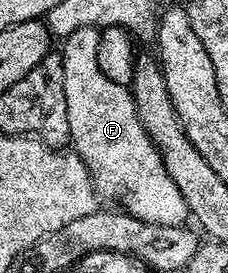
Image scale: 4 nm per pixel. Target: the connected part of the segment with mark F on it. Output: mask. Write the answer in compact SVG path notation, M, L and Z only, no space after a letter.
M81 26L61 39L60 46L70 142L74 153L79 154L89 168L95 191L103 199L118 197L125 213L145 222L169 226L185 223L191 212L140 120L133 94L100 72L100 63L96 60L99 31L93 26Z

